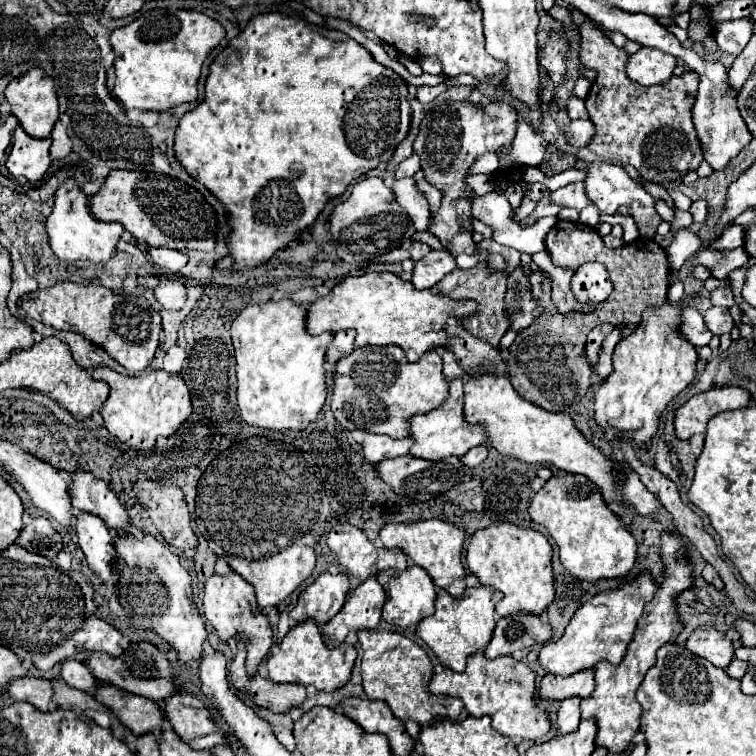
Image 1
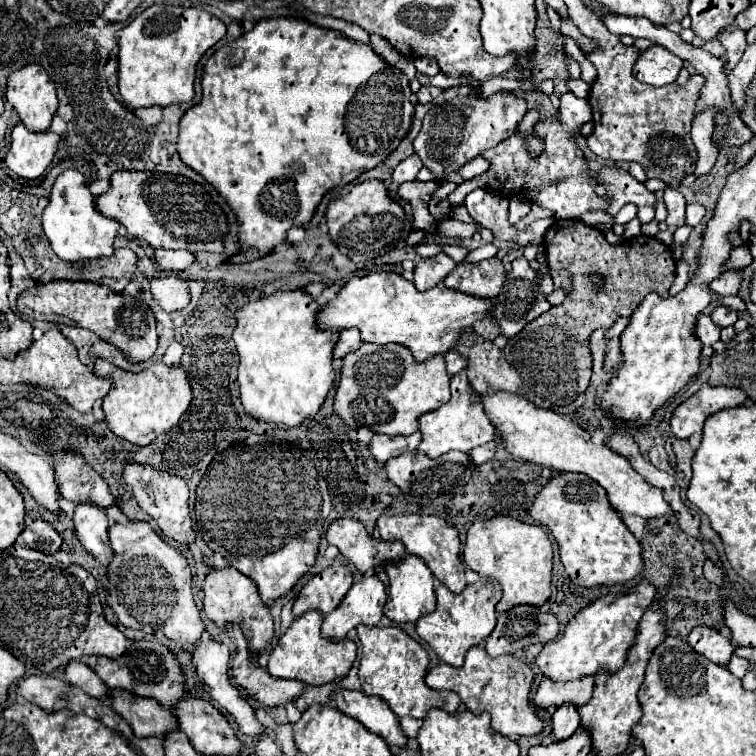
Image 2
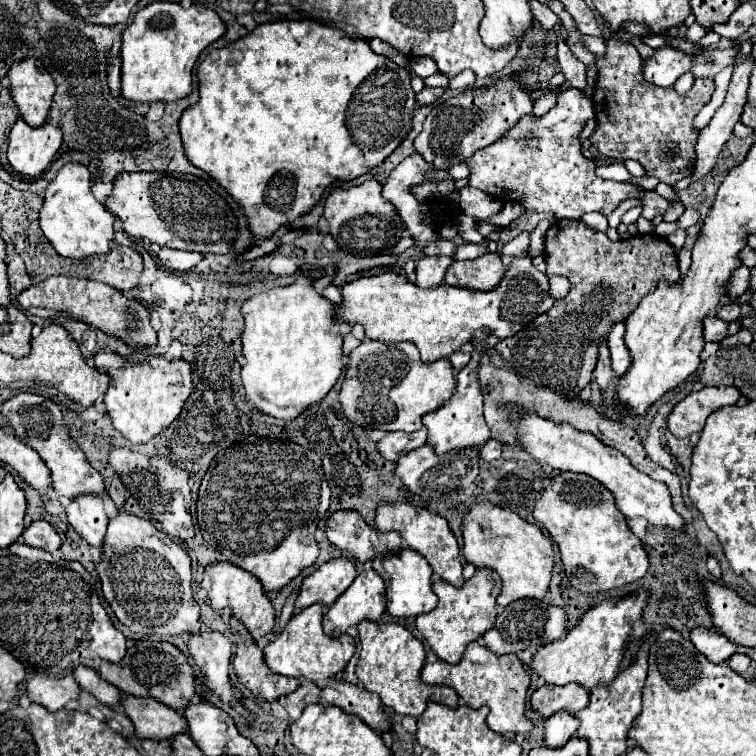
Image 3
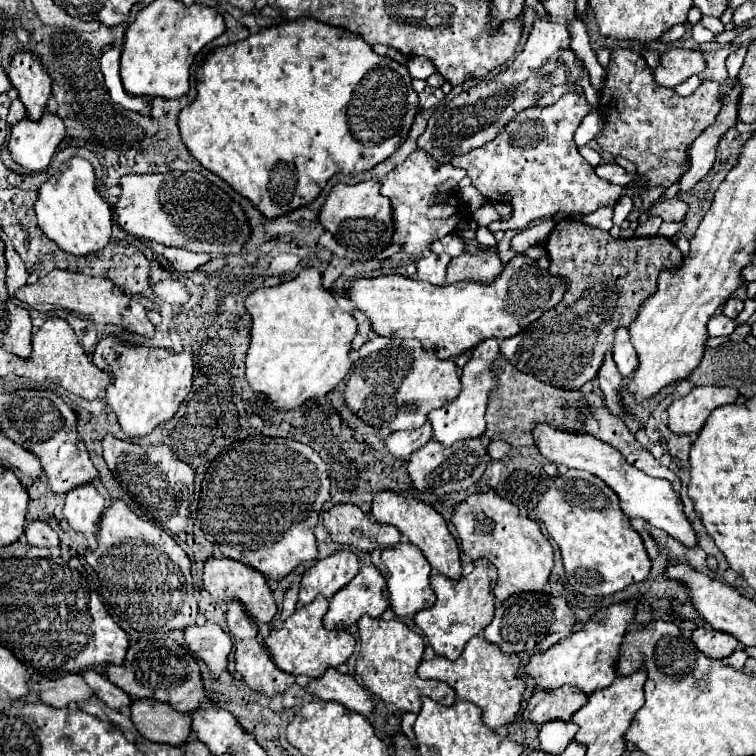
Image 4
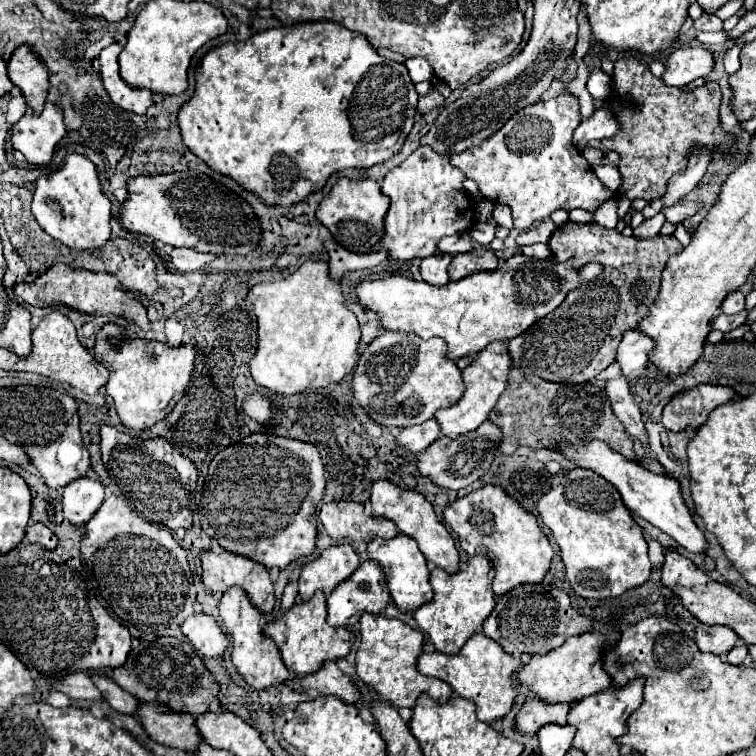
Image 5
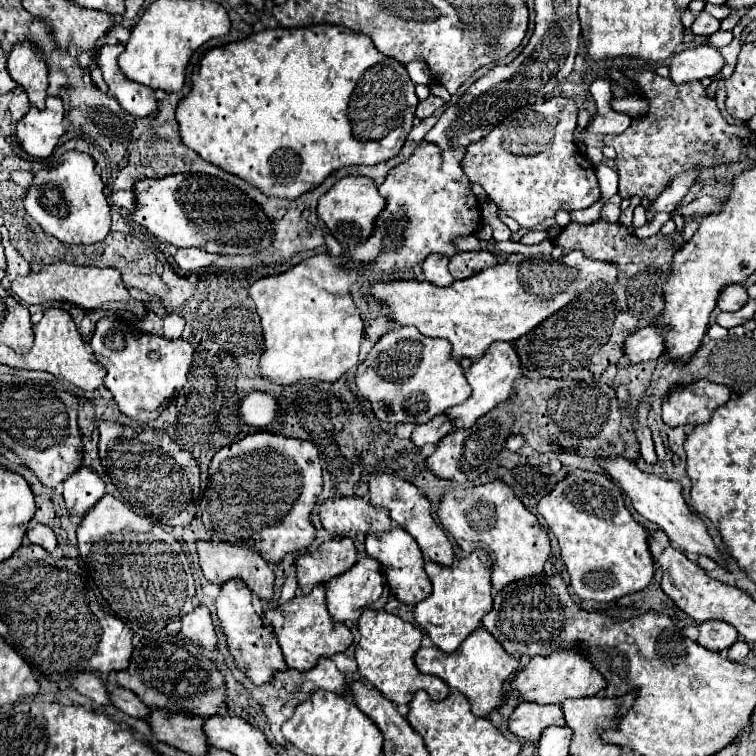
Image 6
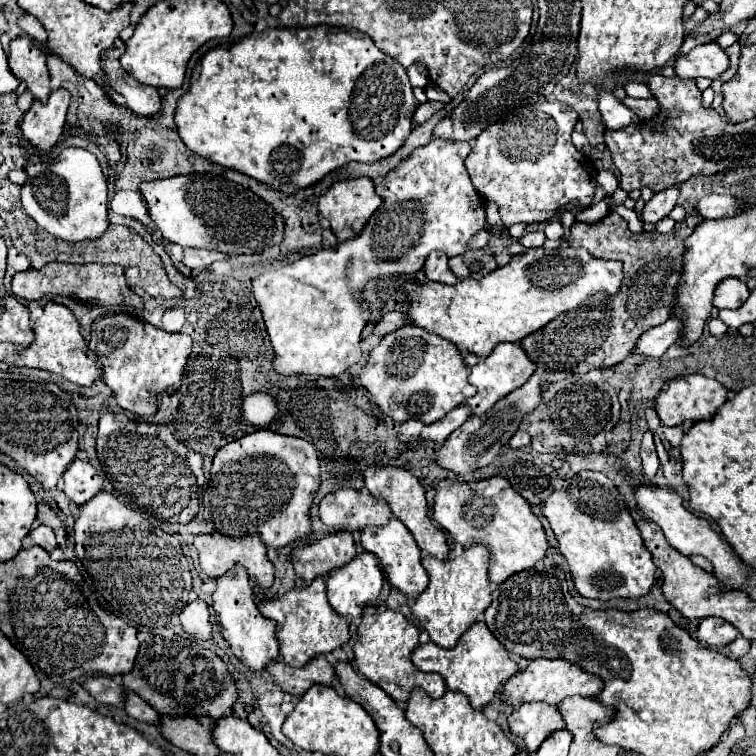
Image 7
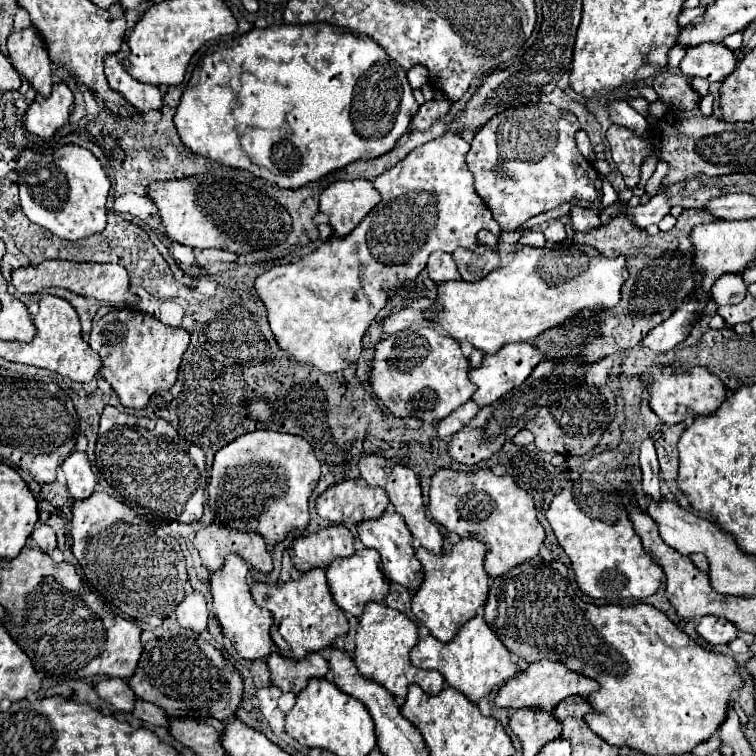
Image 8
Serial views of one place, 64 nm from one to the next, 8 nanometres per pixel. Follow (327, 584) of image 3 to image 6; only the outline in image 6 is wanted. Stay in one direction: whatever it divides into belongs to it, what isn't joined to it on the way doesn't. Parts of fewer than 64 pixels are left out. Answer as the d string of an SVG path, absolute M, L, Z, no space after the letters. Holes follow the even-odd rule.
M332 538L318 546L316 552L296 556L298 586L310 592L316 584L326 584L330 578L346 572L356 562L356 546L352 538Z

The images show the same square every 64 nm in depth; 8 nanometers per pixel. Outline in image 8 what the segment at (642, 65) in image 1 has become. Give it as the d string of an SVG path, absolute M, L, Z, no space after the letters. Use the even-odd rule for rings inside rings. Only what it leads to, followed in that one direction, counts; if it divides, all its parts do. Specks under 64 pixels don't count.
M700 44L692 46L684 60L680 62L680 70L688 76L700 76L708 82L726 80L738 66L738 56L726 48L724 44Z

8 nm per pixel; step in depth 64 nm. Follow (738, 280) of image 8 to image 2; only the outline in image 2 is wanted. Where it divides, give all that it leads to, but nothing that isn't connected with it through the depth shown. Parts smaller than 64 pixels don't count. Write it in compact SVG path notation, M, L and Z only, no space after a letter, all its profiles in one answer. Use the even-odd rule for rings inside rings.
M726 306L714 308L710 316L712 316L712 320L716 320L716 324L720 324L722 328L724 328L724 326L730 326L730 324L734 324L734 322L738 320L736 310L730 310L730 308L726 308Z

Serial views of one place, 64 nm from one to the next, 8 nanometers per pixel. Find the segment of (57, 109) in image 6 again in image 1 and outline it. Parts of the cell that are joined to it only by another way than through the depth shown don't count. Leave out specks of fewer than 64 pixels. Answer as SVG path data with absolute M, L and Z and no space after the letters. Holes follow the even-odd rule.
M22 126L14 130L12 150L6 158L6 168L14 178L26 178L30 182L42 180L52 158L50 158L52 138L32 138Z

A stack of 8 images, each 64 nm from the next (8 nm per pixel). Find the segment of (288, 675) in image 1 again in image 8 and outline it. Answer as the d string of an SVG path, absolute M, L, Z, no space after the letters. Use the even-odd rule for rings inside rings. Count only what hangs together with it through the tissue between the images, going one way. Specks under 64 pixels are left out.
M312 568L308 572L302 572L300 578L290 578L284 584L254 582L252 596L262 608L268 608L272 612L274 624L270 636L278 650L288 658L302 660L308 652L330 648L338 636L346 636L348 632L346 614L332 598L324 568Z

